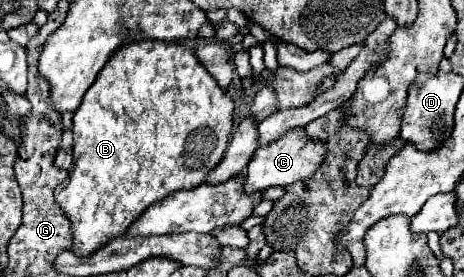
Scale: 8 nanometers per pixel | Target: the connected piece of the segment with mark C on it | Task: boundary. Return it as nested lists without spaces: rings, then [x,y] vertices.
[[[301,129],[287,131],[281,139],[257,149],[257,155],[249,163],[245,193],[265,191],[265,189],[275,187],[275,185],[287,187],[287,185],[293,185],[297,181],[305,181],[313,175],[313,171],[317,171],[321,167],[323,159],[325,159],[325,143],[323,141],[307,137],[305,131],[301,131]]]

